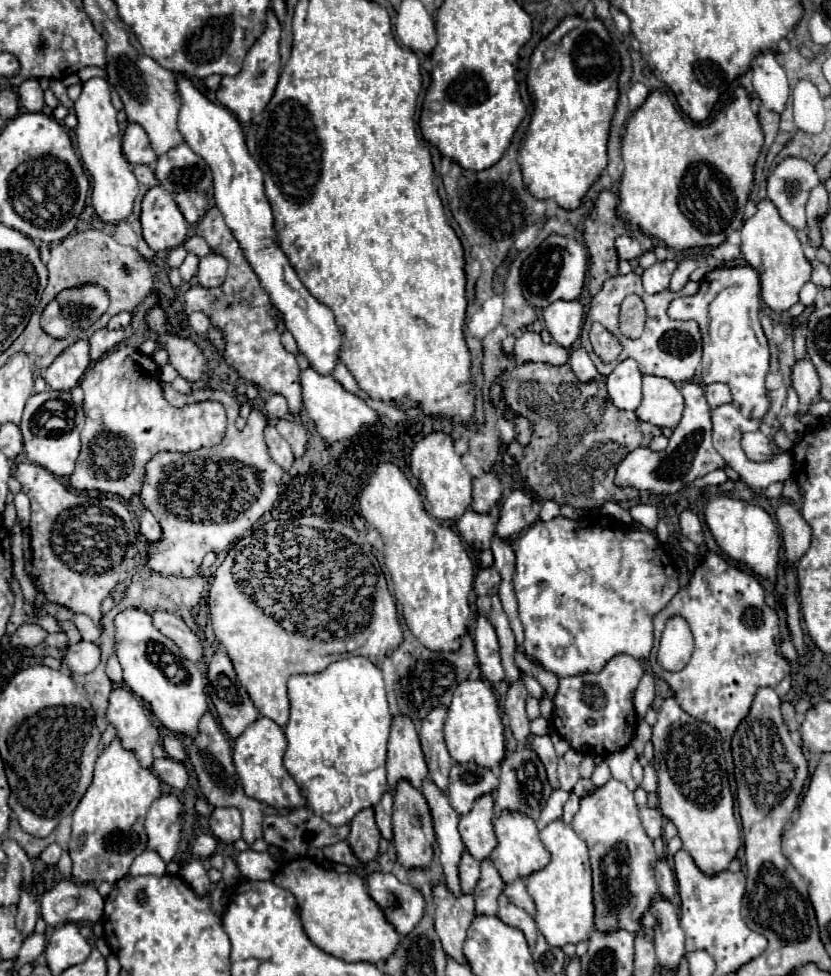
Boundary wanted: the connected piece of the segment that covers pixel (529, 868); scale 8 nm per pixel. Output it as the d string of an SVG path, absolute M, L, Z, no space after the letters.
M503 810L497 818L495 818L495 834L497 834L497 848L491 852L489 860L493 862L493 866L499 870L501 878L505 882L513 882L515 878L523 878L529 876L531 872L537 872L541 868L547 866L549 862L549 852L545 850L545 846L539 840L539 830L533 818L527 818L527 814L519 814L515 810Z

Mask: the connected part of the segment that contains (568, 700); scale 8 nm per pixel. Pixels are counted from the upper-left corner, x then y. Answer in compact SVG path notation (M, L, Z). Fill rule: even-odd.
M621 654L597 674L579 674L561 678L557 696L553 700L553 724L573 750L581 754L611 754L631 744L637 728L637 712L633 706L633 692L643 676L643 666L637 658ZM593 720L593 724L587 724Z

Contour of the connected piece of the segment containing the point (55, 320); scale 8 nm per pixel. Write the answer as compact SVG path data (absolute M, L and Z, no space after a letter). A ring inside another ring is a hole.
M83 284L59 292L41 314L41 328L53 338L81 334L95 324L109 306L109 294L99 284Z

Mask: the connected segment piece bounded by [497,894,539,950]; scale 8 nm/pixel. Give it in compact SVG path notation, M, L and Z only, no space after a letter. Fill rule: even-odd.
M503 894L499 896L499 914L497 914L505 924L511 924L511 926L517 926L523 930L525 938L527 938L527 944L529 948L533 950L535 948L535 942L537 942L537 936L539 936L539 930L535 926L535 920L531 914L527 914L523 908L517 908L515 904L511 904Z

